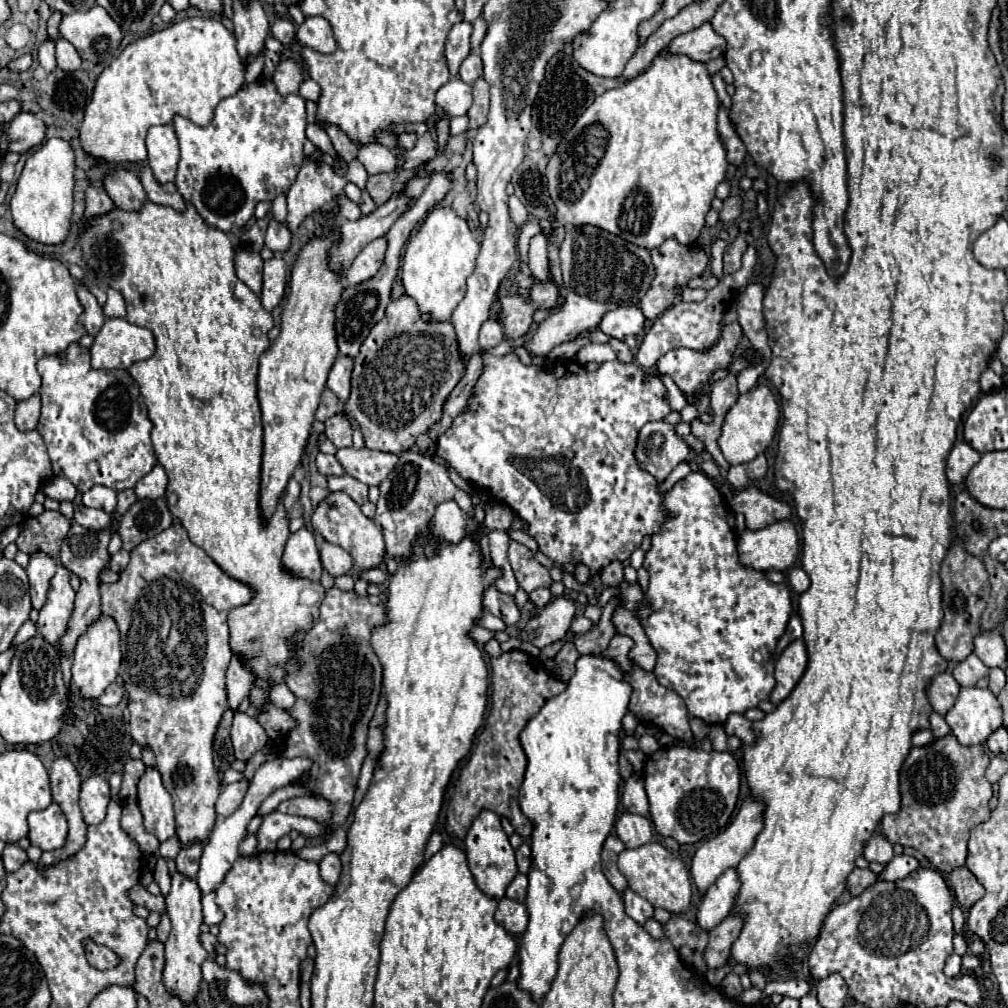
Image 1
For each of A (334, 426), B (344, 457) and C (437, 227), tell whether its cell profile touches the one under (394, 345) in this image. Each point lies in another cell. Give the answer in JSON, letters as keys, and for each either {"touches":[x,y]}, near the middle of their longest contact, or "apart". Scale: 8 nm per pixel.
{"A":{"touches":[347,416]},"B":{"touches":[380,450]},"C":{"touches":[420,311]}}

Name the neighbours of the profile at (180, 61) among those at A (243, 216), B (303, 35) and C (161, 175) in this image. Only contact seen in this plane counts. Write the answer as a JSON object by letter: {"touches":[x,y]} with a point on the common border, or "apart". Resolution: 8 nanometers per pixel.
{"A":{"touches":[213,112]},"B":"apart","C":{"touches":[146,135]}}

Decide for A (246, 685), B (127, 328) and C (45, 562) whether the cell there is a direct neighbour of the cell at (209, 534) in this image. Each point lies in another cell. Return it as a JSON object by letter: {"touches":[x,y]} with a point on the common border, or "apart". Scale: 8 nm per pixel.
{"A":{"touches":[248,668]},"B":{"touches":[153,337]},"C":"apart"}

